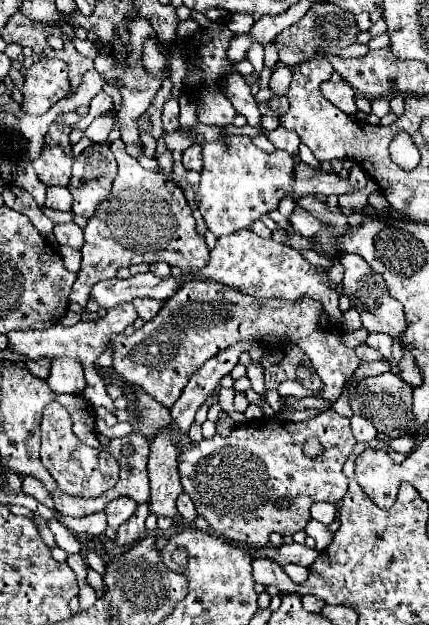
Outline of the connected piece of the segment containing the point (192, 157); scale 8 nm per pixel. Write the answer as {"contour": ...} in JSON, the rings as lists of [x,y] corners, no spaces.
{"contour":[[[194,143],[190,149],[186,149],[182,163],[184,163],[186,169],[202,173],[202,169],[204,169],[202,167],[202,145],[200,143]]]}

